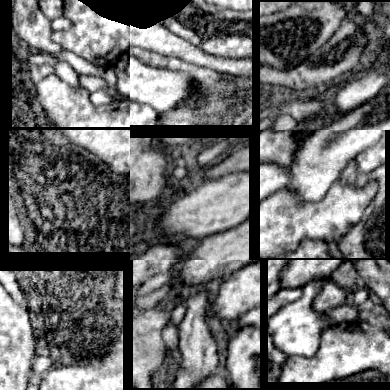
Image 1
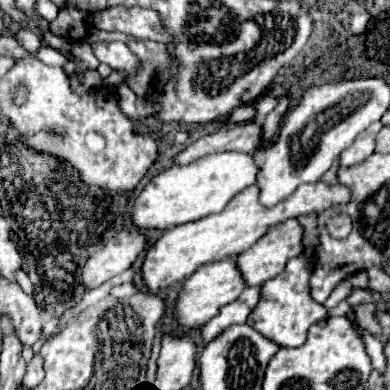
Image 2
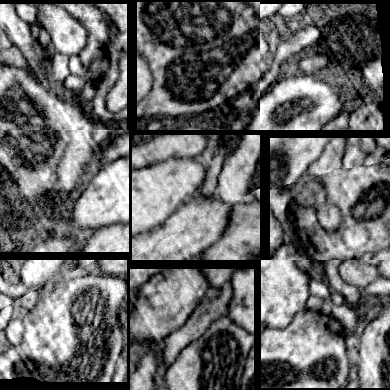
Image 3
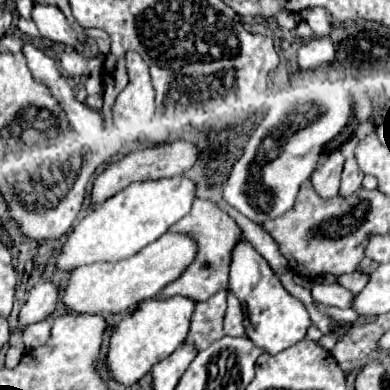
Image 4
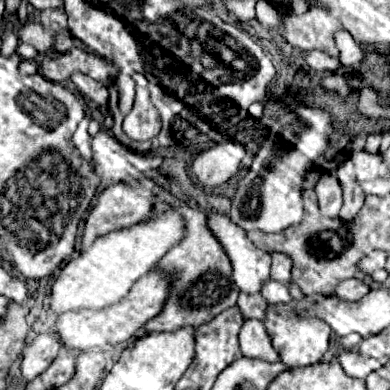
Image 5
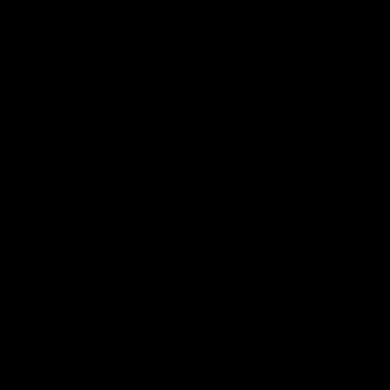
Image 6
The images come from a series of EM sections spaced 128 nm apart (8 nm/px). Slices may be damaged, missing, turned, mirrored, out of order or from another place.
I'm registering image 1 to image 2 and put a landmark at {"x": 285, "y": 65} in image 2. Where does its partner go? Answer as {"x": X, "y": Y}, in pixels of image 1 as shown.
{"x": 294, "y": 83}

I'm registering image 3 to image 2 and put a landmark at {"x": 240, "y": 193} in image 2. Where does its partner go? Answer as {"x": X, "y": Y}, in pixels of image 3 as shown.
{"x": 210, "y": 194}

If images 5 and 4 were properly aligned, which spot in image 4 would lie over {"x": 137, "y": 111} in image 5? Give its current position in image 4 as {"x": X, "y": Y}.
{"x": 127, "y": 90}

